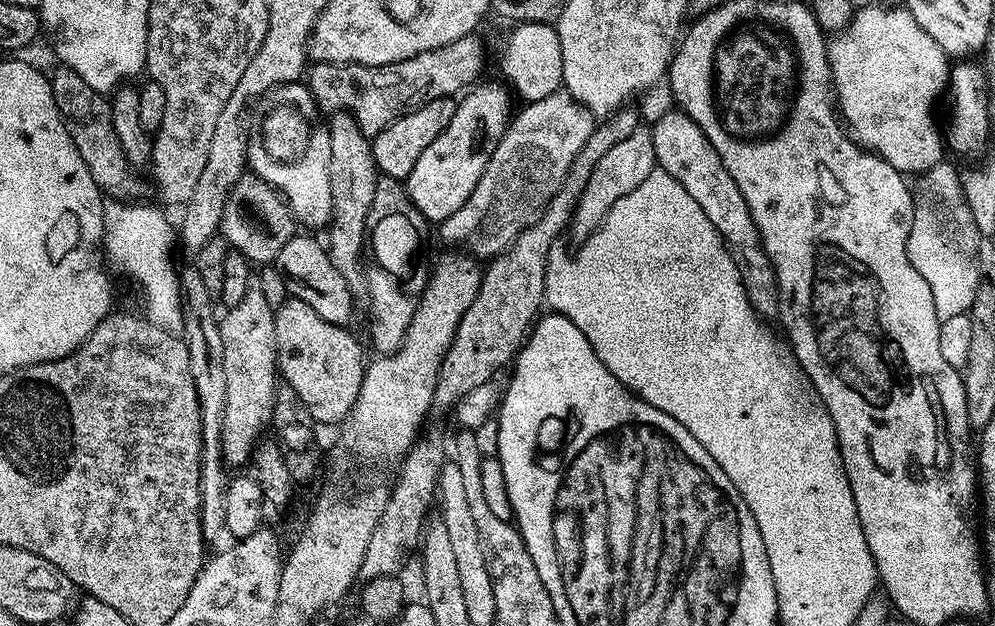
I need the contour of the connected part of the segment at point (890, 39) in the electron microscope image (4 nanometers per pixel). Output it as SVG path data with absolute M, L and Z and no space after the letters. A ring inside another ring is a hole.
M869 3L867 8L853 11L852 22L842 32L827 41L828 64L832 67L832 86L838 101L839 113L850 127L851 133L869 152L876 153L894 170L931 173L946 153L946 140L942 128L936 125L936 103L945 95L950 75L950 57L914 22L907 8L881 7Z

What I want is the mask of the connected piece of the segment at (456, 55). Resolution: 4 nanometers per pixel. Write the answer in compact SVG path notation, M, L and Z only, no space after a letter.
M479 35L463 36L458 42L450 42L446 46L438 46L438 50L426 50L422 54L414 54L414 58L406 58L402 62L394 62L386 66L366 66L365 64L321 64L311 65L306 76L308 89L316 99L316 107L321 113L348 112L357 120L361 132L367 138L377 136L390 122L418 110L426 102L434 102L434 98L443 96L455 97L463 93L469 86L481 79L480 71L484 68L484 44Z

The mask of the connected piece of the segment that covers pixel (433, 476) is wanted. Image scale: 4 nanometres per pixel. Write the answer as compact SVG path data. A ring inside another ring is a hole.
M623 108L616 112L612 117L603 119L597 123L586 140L586 145L574 158L570 170L564 179L563 186L556 192L554 198L540 213L539 218L531 224L515 239L506 253L495 257L483 271L480 280L479 292L475 295L474 302L463 315L462 322L459 323L454 342L444 356L443 365L439 370L439 381L435 384L434 398L431 399L429 417L427 424L419 431L418 437L412 443L399 465L400 472L396 478L392 492L388 494L388 502L383 508L382 517L374 528L374 533L370 536L370 543L366 548L366 555L363 564L359 568L359 579L367 581L370 579L386 576L399 575L400 571L410 558L410 554L415 553L419 547L423 529L426 524L426 517L429 515L428 508L430 502L435 501L438 490L440 470L445 464L448 456L448 440L443 436L441 428L436 425L438 418L455 411L455 406L466 394L478 389L482 385L491 383L494 376L507 363L508 365L515 359L516 353L523 347L528 333L533 327L534 321L539 315L540 306L543 307L547 293L547 273L549 250L555 247L559 241L558 236L569 227L571 216L576 205L579 203L580 193L585 189L586 182L589 181L590 174L598 166L599 159L607 153L617 142L622 142L627 135L632 134L639 127L638 120L631 108Z

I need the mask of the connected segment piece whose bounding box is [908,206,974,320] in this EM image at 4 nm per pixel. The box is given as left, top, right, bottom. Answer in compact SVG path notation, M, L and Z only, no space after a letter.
M924 206L917 207L916 222L908 235L908 257L916 265L918 274L926 278L934 294L934 310L940 314L940 319L954 318L956 312L968 312L972 307L972 264L968 256L951 240L944 236L944 228L936 221L932 212L927 212Z

